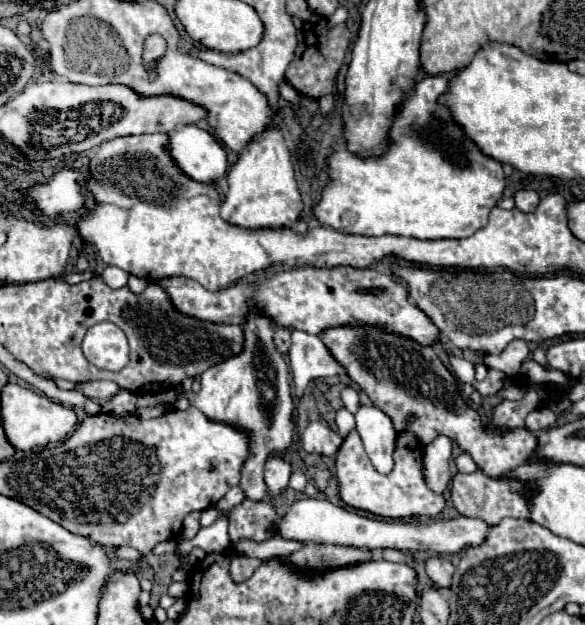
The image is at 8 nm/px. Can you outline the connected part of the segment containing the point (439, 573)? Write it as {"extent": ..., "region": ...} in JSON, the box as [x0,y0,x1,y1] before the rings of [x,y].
{"extent":[425,556,455,586],"region":[[[433,556],[427,560],[425,564],[425,570],[427,570],[427,576],[437,584],[437,586],[449,586],[451,578],[453,578],[453,572],[455,572],[455,566],[449,562],[449,560],[443,560],[439,556]]]}

